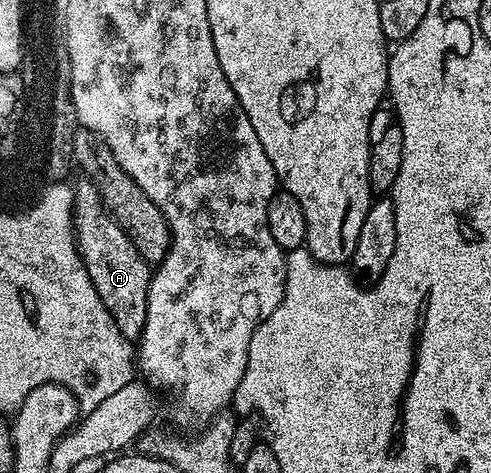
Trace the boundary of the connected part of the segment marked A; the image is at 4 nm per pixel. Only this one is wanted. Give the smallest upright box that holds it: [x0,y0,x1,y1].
[74,180,152,342]

